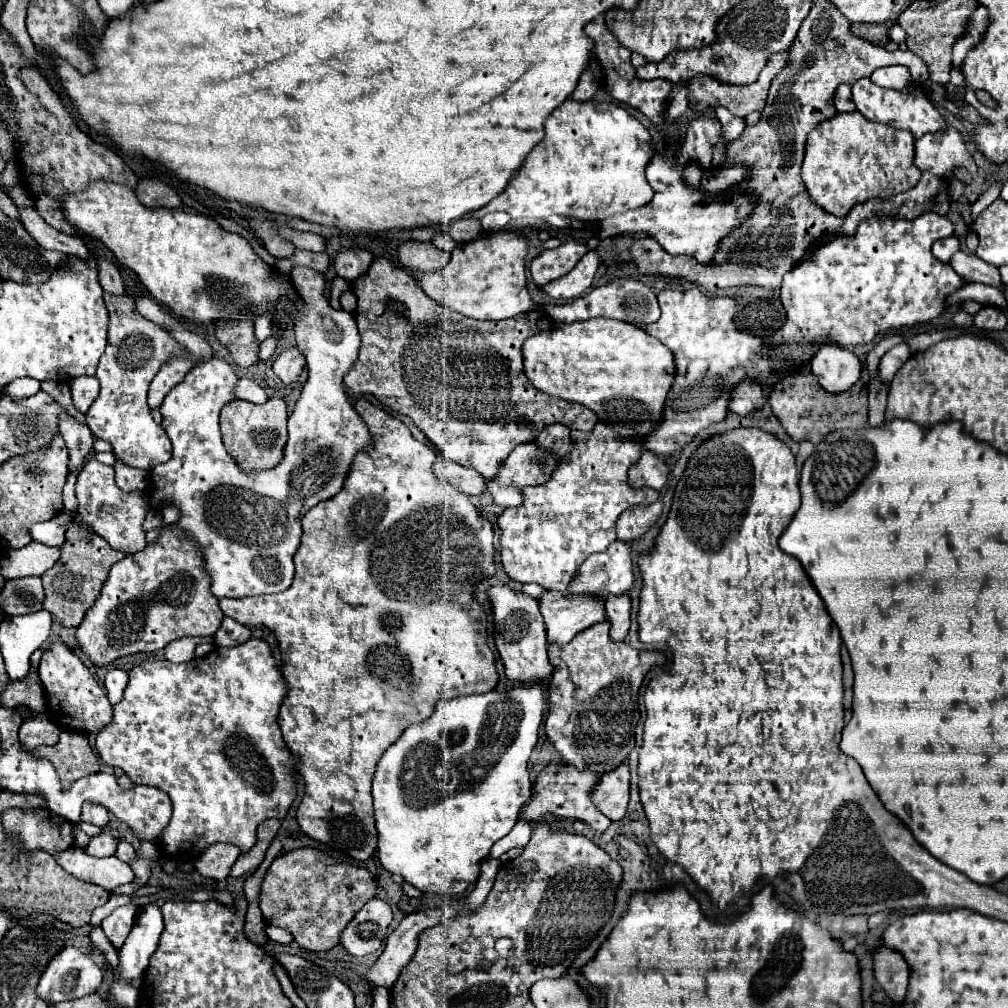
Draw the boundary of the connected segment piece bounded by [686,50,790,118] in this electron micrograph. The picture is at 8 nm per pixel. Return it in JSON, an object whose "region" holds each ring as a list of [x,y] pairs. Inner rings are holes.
{"region":[[[788,50],[778,52],[778,54],[772,54],[772,56],[768,58],[768,64],[766,64],[764,70],[760,72],[758,80],[756,80],[754,84],[748,84],[748,86],[738,86],[738,84],[720,82],[718,78],[708,76],[708,74],[694,76],[692,80],[686,82],[688,100],[690,100],[690,110],[696,112],[696,114],[712,114],[714,108],[724,106],[724,108],[728,108],[734,116],[740,116],[740,118],[746,116],[746,114],[750,114],[750,112],[762,112],[762,106],[766,104],[766,96],[768,96],[768,88],[770,88],[772,80],[774,80],[776,74],[782,72],[788,64],[790,64],[790,52],[788,52]]]}

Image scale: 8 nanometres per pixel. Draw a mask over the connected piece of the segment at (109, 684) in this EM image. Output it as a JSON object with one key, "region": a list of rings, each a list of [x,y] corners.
{"region":[[[114,668],[114,670],[106,672],[104,688],[106,688],[106,694],[108,694],[108,698],[110,698],[112,704],[118,704],[124,698],[126,684],[128,684],[128,674],[124,670]]]}

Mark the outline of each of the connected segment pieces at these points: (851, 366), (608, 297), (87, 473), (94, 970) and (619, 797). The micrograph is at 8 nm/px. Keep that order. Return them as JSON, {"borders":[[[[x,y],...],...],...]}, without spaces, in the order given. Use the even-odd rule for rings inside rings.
{"borders":[[[[826,344],[812,356],[810,370],[822,388],[828,392],[842,392],[858,382],[862,362],[848,348]]],[[[622,278],[622,280],[612,280],[604,286],[594,288],[590,294],[578,298],[574,302],[574,322],[578,320],[588,320],[588,318],[616,318],[622,322],[630,322],[634,326],[648,326],[652,322],[656,322],[660,318],[660,308],[658,308],[658,300],[656,294],[650,292],[652,288],[646,286],[644,282],[638,282],[634,278]],[[622,296],[622,298],[620,298]]],[[[92,458],[82,472],[78,474],[76,482],[76,496],[78,496],[78,522],[90,524],[90,528],[100,534],[114,550],[122,550],[126,554],[134,554],[146,548],[144,538],[144,518],[148,514],[148,502],[142,492],[126,492],[116,486],[114,482],[114,468],[100,464]]],[[[66,946],[58,958],[52,958],[48,970],[38,982],[38,996],[50,1004],[76,1000],[94,994],[102,982],[102,970],[98,964],[76,950]]],[[[624,762],[614,772],[602,776],[596,790],[590,792],[590,800],[610,820],[618,820],[626,812],[628,792],[630,792],[630,774],[628,762]]]]}

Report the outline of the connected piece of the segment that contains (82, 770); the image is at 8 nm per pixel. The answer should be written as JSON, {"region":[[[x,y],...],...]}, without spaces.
{"region":[[[64,730],[60,734],[56,746],[40,746],[38,750],[34,750],[34,754],[48,758],[58,770],[62,782],[66,782],[66,786],[70,786],[72,780],[98,772],[100,768],[100,762],[92,752],[88,738],[70,730]]]}

